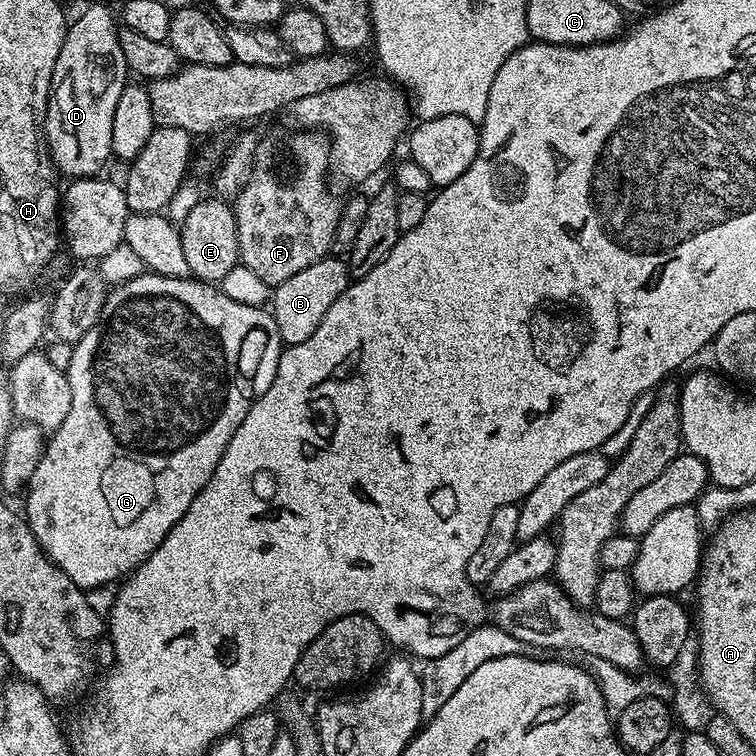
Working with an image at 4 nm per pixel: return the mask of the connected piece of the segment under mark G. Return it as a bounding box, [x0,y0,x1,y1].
[26,274,282,589]

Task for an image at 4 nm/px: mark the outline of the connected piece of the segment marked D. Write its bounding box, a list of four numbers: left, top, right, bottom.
[44,4,130,178]

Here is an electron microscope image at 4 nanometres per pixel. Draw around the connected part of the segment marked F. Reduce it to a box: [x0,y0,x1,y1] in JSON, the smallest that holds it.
[234,130,341,286]

